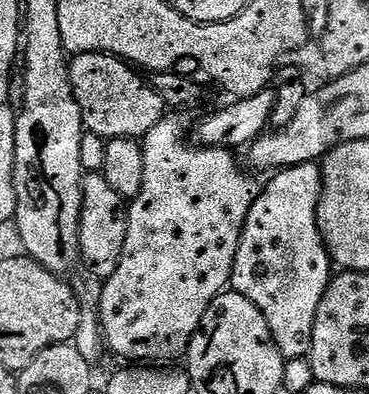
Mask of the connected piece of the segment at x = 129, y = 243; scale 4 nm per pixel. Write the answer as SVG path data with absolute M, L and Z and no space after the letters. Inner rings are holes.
M175 116L163 117L163 119L161 119L160 122L148 132L148 134L143 135L141 139L143 143L143 151L145 152L145 181L141 183L141 192L139 193L138 198L130 199L129 205L127 206L127 235L125 236L125 248L121 252L121 260L117 264L117 272L113 272L113 276L109 276L105 279L103 282L103 291L101 292L100 324L102 326L102 341L105 343L108 351L111 349L113 353L120 354L120 356L123 358L132 358L130 361L135 364L171 364L176 361L174 358L182 359L184 355L186 355L187 345L191 343L193 336L197 331L199 331L199 325L205 316L205 312L209 308L209 304L213 299L215 299L215 297L217 297L218 294L224 293L224 291L226 291L231 285L231 273L233 272L233 264L235 263L237 248L239 247L239 241L241 240L241 232L243 231L245 220L249 216L249 208L253 208L253 204L255 203L255 195L257 193L257 185L255 186L254 180L250 178L252 175L248 173L246 169L243 171L242 168L239 167L239 162L234 158L233 155L231 155L234 153L232 153L230 149L222 146L200 146L198 144L192 144L192 146L190 146L190 144L187 143L186 128L183 127L177 119L171 117Z

